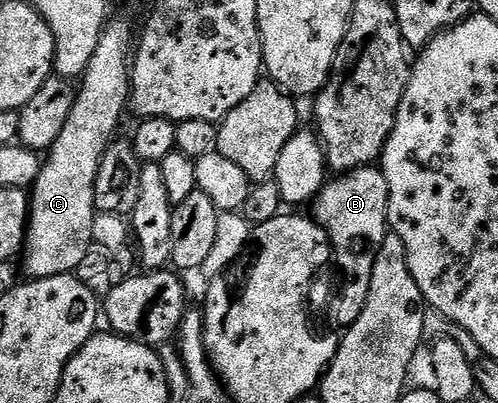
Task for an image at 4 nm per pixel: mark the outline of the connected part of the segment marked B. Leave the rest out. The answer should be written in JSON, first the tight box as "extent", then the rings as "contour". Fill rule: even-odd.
{"extent":[314,166,390,330],"contour":[[[376,166],[355,168],[353,172],[345,172],[332,179],[325,183],[315,198],[314,219],[324,227],[332,243],[334,264],[344,271],[344,289],[336,300],[336,320],[341,329],[347,330],[362,312],[362,306],[366,306],[376,251],[390,232],[388,187],[384,173]]]}

